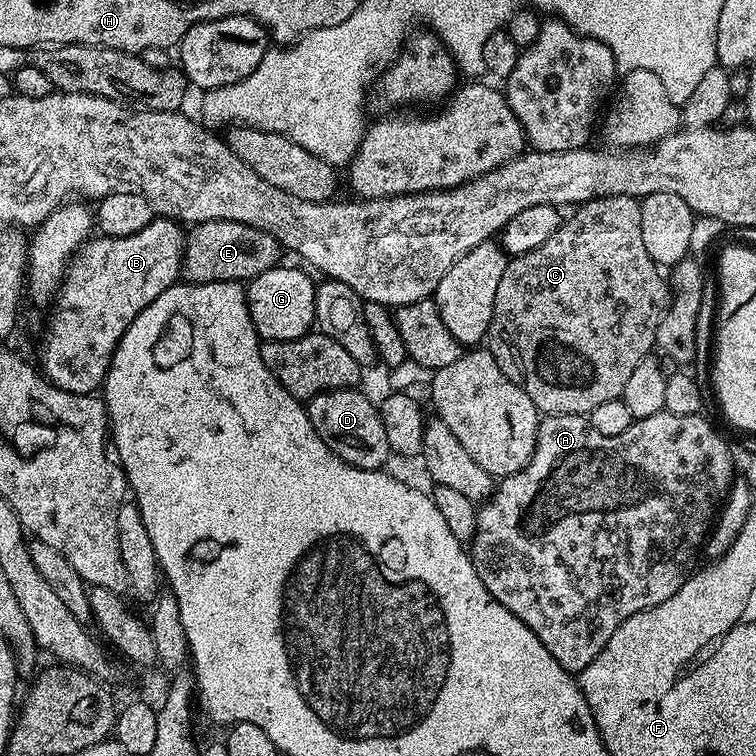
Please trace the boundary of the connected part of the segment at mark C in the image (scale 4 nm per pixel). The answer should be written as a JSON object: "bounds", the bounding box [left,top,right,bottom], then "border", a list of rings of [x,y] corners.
{"bounds":[486,196,670,416],"border":[[[598,196],[595,200],[588,200],[579,205],[573,212],[576,213],[569,220],[567,217],[561,222],[558,230],[554,230],[554,234],[550,234],[550,238],[546,238],[546,242],[542,242],[538,250],[530,250],[526,254],[509,259],[506,274],[502,274],[502,283],[498,286],[498,294],[494,298],[494,318],[490,322],[486,337],[486,347],[494,354],[502,374],[506,374],[510,382],[526,390],[536,409],[549,416],[584,416],[602,406],[602,402],[621,399],[631,372],[638,370],[638,362],[642,362],[642,358],[649,356],[656,348],[656,331],[670,303],[669,281],[660,265],[654,263],[646,251],[642,238],[642,210],[637,197]]]}

